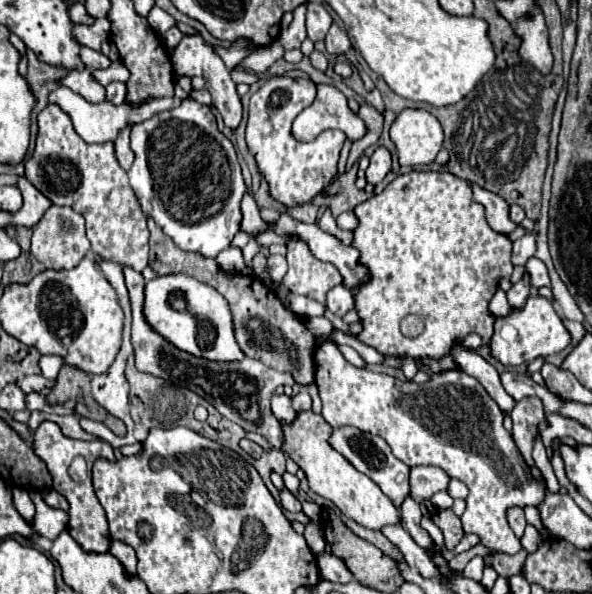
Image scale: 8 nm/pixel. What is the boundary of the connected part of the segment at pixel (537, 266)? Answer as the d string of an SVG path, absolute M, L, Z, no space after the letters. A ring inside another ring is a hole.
M530 257L530 259L526 261L526 265L524 265L524 271L528 273L528 279L530 279L530 285L532 285L532 287L542 287L542 285L550 287L548 269L546 269L546 265L544 265L540 259Z

